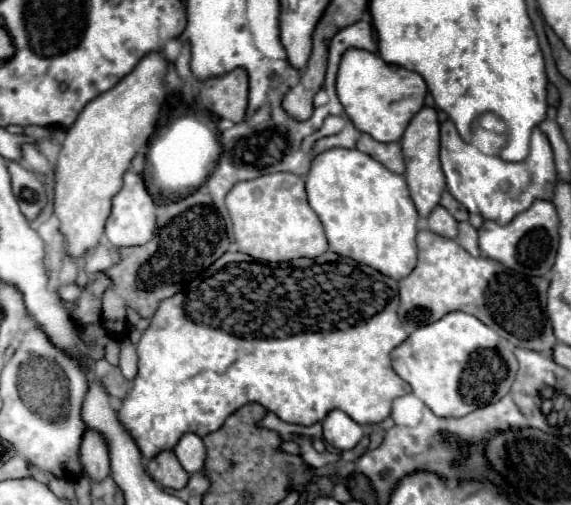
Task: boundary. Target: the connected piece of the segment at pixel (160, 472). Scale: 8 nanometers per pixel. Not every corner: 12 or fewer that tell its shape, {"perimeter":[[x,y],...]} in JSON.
{"perimeter":[[161,451],[145,469],[159,485],[181,489],[189,475],[173,451]]}

